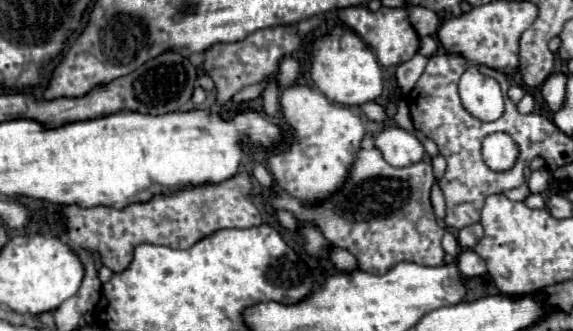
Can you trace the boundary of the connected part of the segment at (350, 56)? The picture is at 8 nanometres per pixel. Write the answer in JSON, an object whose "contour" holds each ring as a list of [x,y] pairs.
{"contour":[[[336,27],[330,35],[314,43],[310,73],[316,87],[326,95],[328,101],[346,107],[376,101],[384,89],[384,77],[376,55],[354,31],[344,27]]]}

